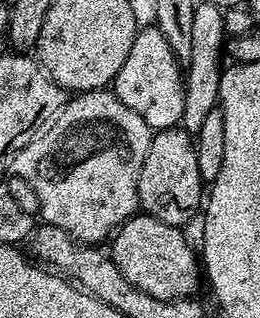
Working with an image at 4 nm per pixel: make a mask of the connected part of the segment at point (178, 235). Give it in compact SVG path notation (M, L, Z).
M137 212L120 225L119 230L111 235L112 262L142 292L158 300L173 302L175 298L193 297L202 286L202 262L192 251L190 243L184 239L185 231L179 226L171 226L154 216Z

